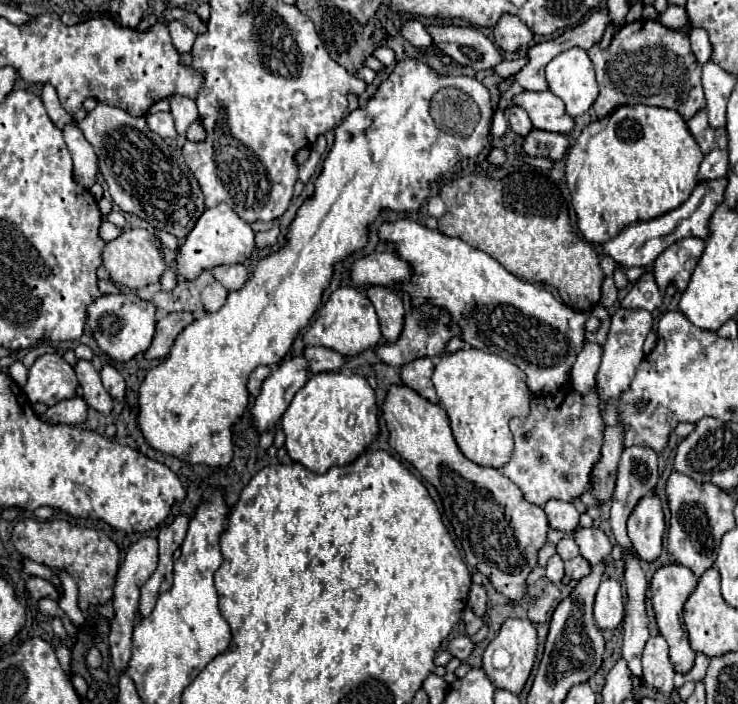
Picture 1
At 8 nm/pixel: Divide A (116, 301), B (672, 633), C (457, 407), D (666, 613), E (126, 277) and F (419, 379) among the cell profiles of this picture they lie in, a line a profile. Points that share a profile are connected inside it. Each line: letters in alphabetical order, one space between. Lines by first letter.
A
B D
C
E
F

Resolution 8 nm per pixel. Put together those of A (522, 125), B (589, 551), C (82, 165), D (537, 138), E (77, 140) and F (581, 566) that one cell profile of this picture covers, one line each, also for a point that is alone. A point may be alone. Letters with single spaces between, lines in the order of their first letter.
A
B
C E
D
F

